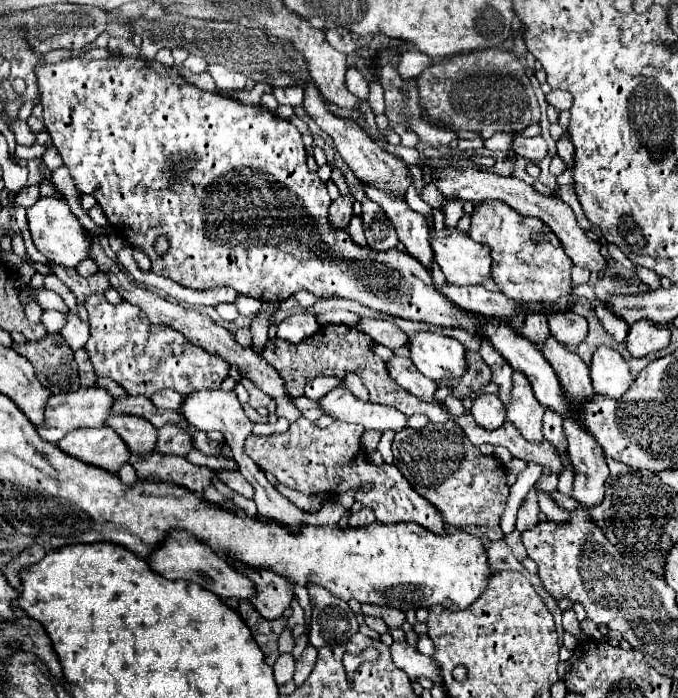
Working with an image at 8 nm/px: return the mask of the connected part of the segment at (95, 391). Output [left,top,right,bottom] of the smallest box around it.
[38,387,114,443]

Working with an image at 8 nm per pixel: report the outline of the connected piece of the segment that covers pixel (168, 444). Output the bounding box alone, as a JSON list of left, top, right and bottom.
[158,423,194,455]

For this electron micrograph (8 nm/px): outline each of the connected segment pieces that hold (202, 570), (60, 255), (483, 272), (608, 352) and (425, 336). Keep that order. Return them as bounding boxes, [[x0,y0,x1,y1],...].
[[150,531,256,599],[28,197,92,267],[430,229,490,285],[590,347,634,399],[410,333,468,381]]

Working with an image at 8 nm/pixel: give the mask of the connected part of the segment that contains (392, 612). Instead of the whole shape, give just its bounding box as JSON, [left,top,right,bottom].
[362,605,406,627]

